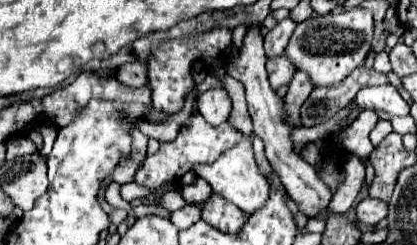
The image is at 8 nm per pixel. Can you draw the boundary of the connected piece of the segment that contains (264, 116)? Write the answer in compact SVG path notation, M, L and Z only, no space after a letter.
M258 24L248 26L248 32L246 32L242 48L240 48L240 54L234 60L234 64L230 66L230 74L236 80L240 80L246 88L246 100L248 100L248 110L250 110L250 116L252 116L252 122L254 122L254 134L264 140L268 162L280 174L282 184L286 186L288 194L298 204L298 208L306 216L314 218L314 216L322 214L328 208L328 202L330 202L332 194L330 194L330 190L326 190L326 186L322 186L322 182L318 182L318 176L314 174L314 166L310 166L298 154L294 154L294 148L292 148L292 142L290 142L290 128L284 126L284 122L282 122L282 98L278 98L276 92L270 88L264 62L266 62L266 54L264 54L264 46L262 46L260 26Z

